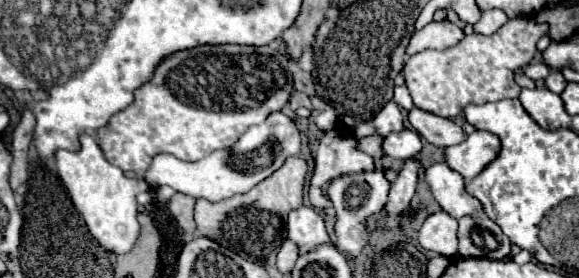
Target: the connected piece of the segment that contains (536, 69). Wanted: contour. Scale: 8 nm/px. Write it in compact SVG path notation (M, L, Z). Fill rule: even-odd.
M540 62L540 64L528 64L528 66L524 68L524 74L526 74L526 76L530 76L532 80L546 78L550 72L552 72L552 70L550 70L550 66L546 66L544 62Z

